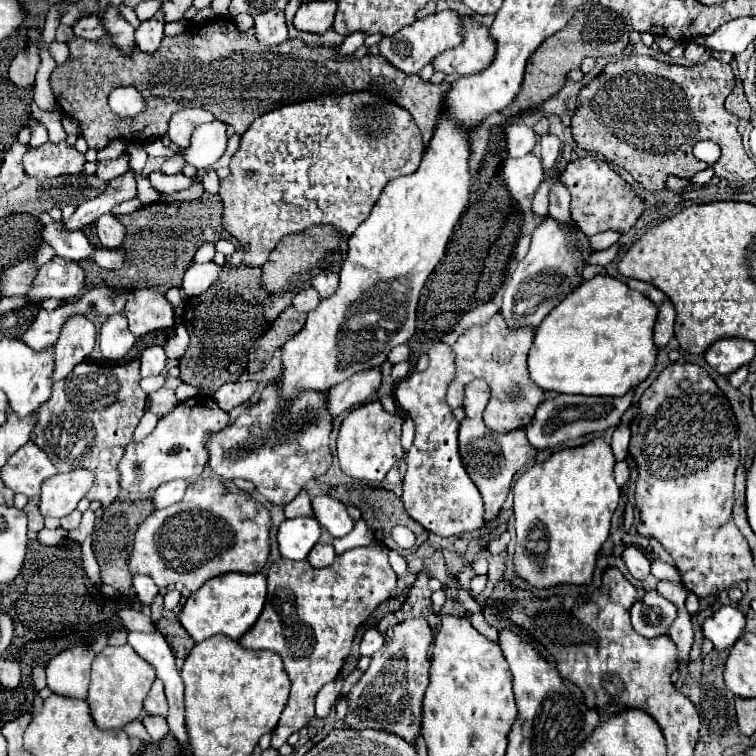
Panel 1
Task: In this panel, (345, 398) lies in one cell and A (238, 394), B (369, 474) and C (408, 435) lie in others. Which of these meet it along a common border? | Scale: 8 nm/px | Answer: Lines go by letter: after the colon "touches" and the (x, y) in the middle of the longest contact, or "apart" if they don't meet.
A: apart
B: touches (360, 404)
C: apart

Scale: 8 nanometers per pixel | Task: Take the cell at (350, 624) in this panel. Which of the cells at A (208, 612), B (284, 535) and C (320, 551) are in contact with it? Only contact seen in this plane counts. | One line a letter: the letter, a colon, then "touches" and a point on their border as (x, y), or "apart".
A: touches (260, 612)
B: touches (293, 560)
C: touches (321, 567)

